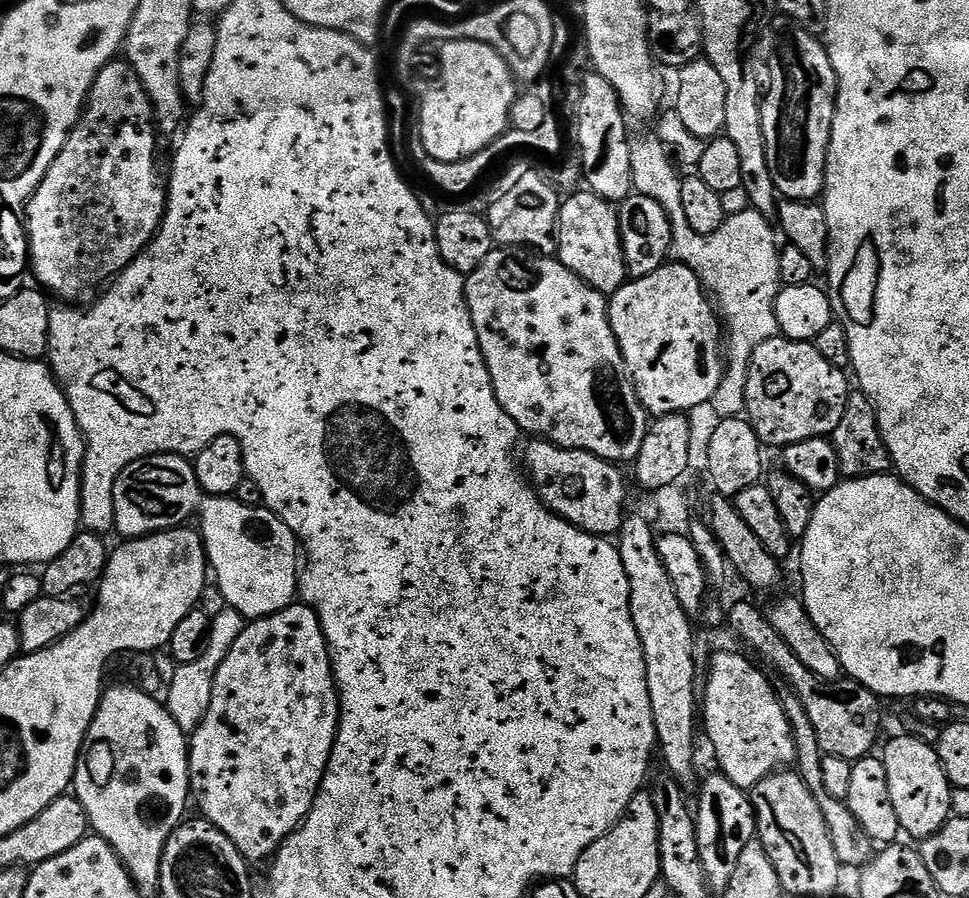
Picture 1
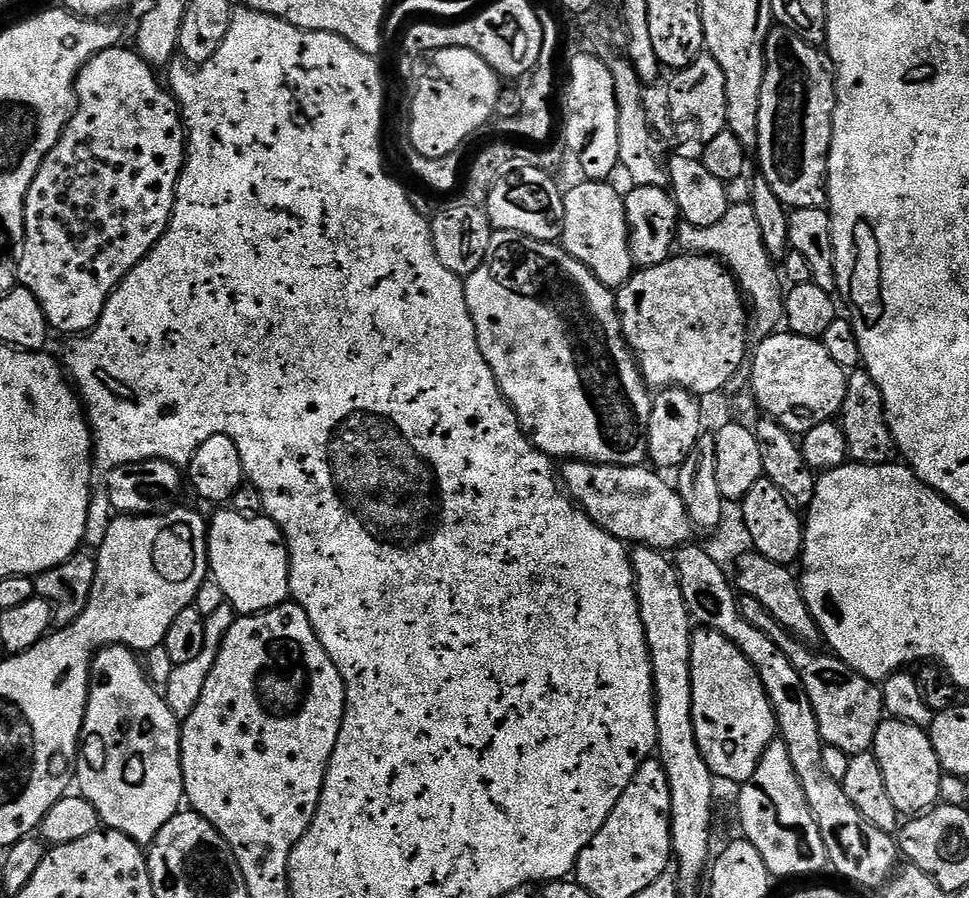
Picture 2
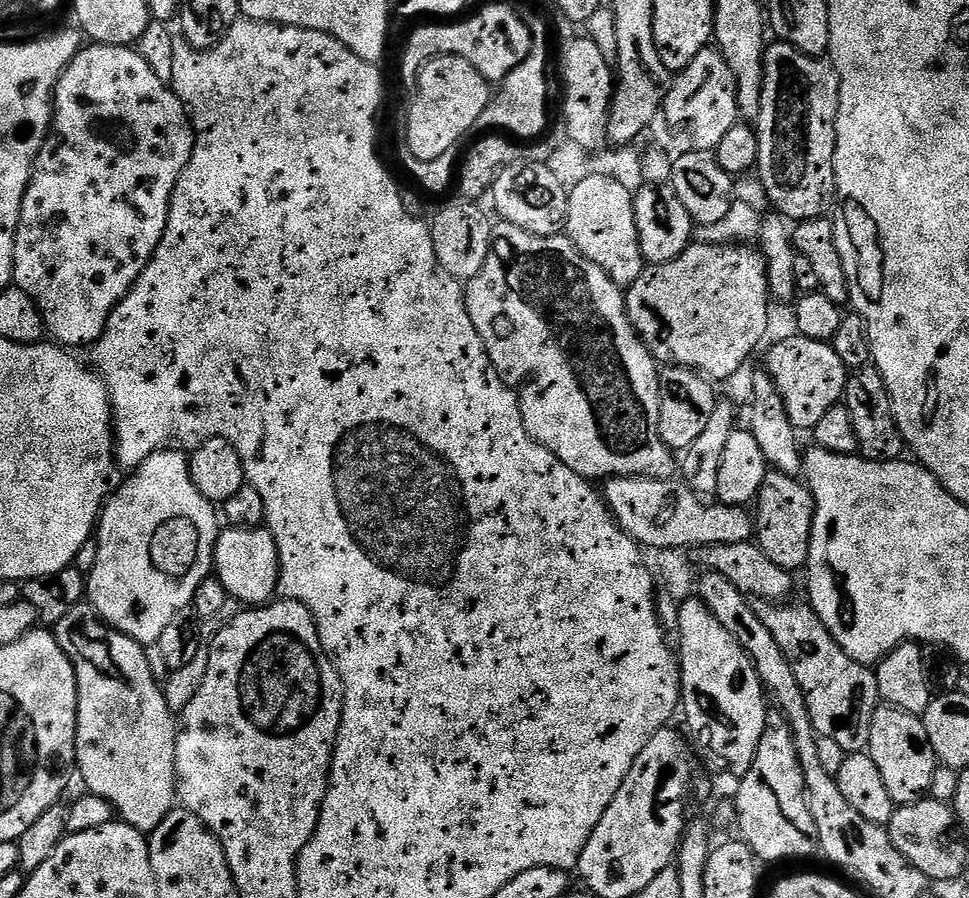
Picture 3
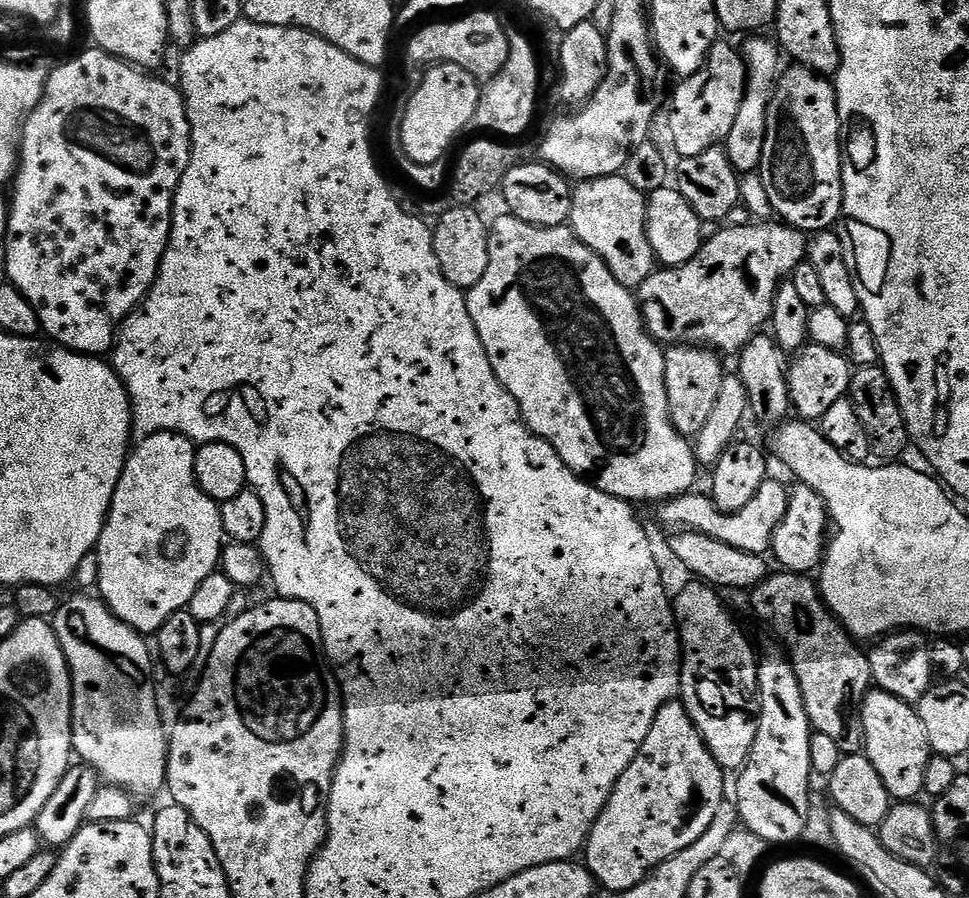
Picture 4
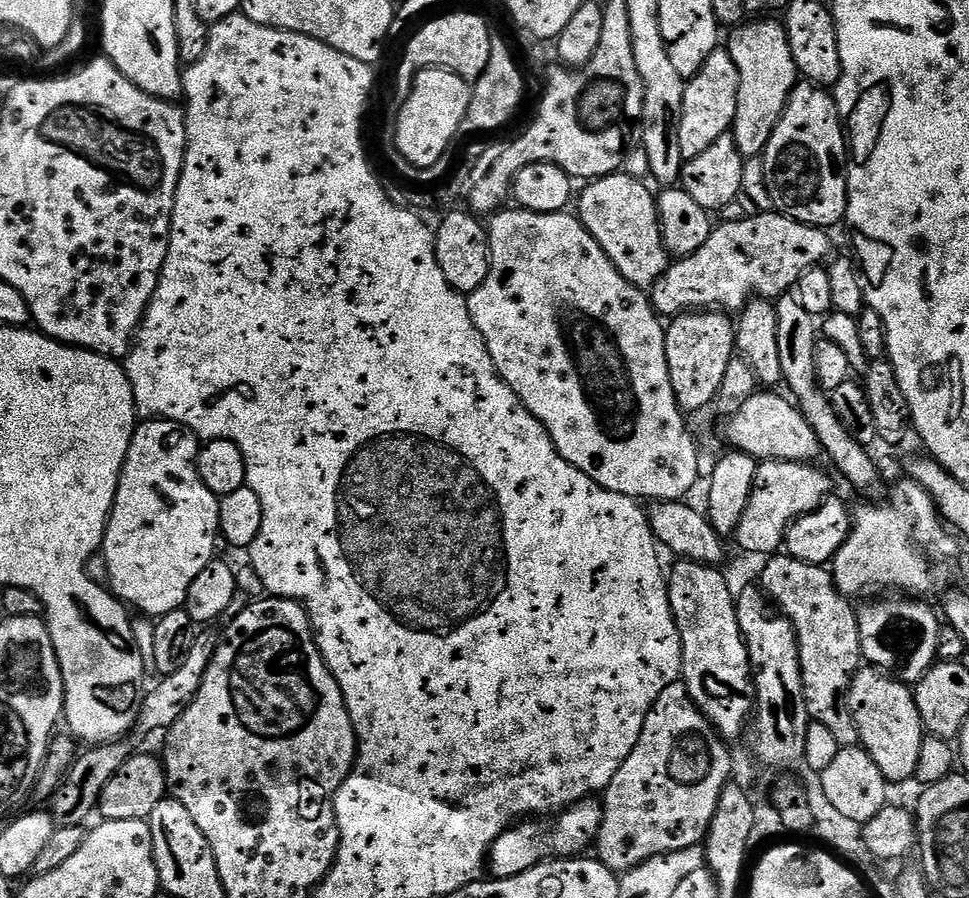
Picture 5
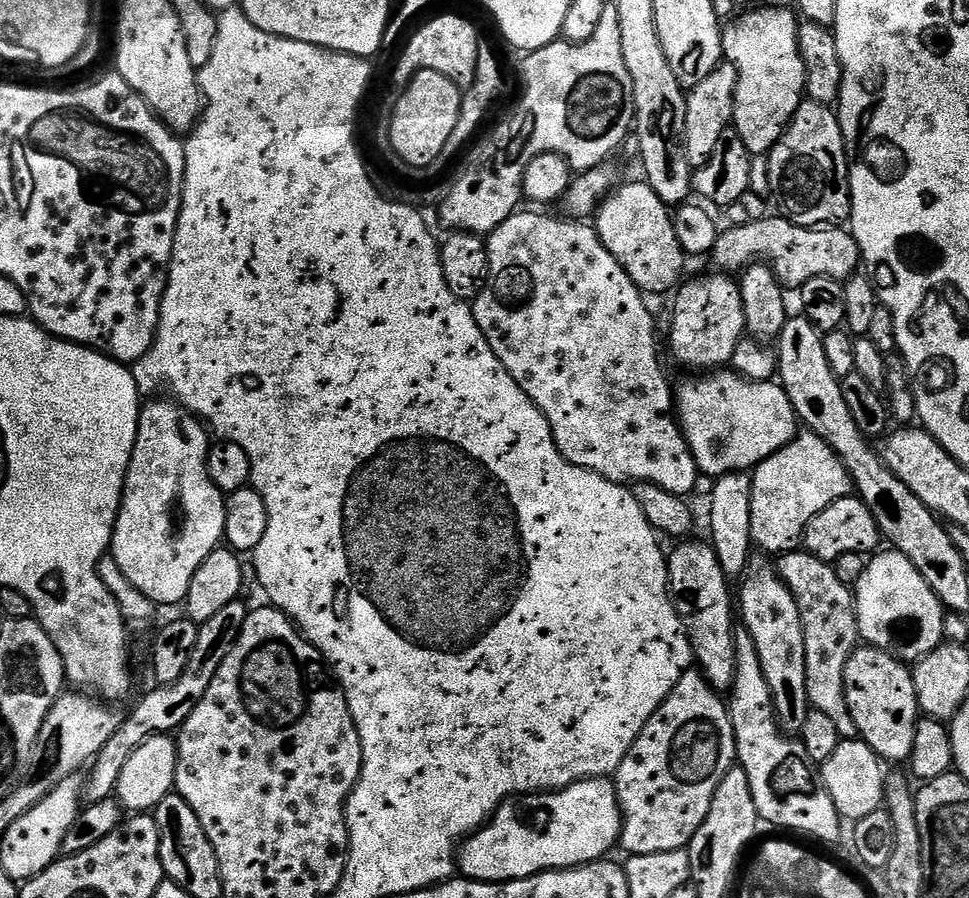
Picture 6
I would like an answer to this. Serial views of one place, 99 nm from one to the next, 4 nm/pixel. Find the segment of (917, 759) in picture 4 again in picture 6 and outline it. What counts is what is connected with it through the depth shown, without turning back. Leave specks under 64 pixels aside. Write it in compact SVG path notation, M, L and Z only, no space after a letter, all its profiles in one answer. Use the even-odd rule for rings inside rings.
M858 646L846 662L844 689L848 713L860 731L859 739L868 744L881 761L907 761L914 750L914 730L921 715L912 681L912 668L882 650Z

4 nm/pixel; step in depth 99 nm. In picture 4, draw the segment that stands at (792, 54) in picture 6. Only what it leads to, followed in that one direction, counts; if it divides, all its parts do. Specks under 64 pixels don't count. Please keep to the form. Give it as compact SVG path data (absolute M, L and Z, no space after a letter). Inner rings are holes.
M760 34L753 35L742 44L744 64L748 67L748 85L742 98L742 106L738 110L738 118L734 118L734 127L730 130L726 141L726 151L730 162L737 173L755 173L762 162L762 146L766 142L766 126L768 125L768 107L776 84L780 81L782 49L775 39L763 40Z

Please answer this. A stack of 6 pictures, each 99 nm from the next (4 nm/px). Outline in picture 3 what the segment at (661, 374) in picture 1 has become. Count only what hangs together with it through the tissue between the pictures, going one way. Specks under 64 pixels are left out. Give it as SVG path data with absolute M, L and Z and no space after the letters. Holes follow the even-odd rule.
M691 243L688 249L678 258L670 262L661 264L648 264L635 282L626 290L626 303L628 305L628 317L634 326L634 330L640 336L641 342L648 347L657 361L663 362L668 366L679 366L682 368L694 368L705 377L711 378L716 382L725 382L732 374L744 363L753 359L752 351L764 340L764 335L768 332L768 261L755 247L741 246L739 243L730 244L700 244Z

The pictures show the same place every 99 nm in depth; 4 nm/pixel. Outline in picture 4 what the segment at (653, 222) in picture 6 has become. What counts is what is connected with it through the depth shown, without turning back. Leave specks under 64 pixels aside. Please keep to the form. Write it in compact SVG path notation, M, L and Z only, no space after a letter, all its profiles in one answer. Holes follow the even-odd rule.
M623 174L603 176L597 180L582 180L572 188L572 209L568 224L572 233L579 238L622 282L622 286L639 290L642 282L657 271L658 261L646 234L646 210L648 202L645 193L639 192Z

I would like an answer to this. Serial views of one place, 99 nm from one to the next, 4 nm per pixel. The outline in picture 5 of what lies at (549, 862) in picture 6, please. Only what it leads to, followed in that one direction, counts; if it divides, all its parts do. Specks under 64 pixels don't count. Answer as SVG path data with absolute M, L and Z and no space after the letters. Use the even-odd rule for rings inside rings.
M589 798L565 808L563 812L555 817L556 825L552 833L540 832L539 823L520 822L503 832L502 835L492 843L492 850L488 853L486 861L491 875L497 880L510 878L530 870L549 857L576 858L593 847L596 842L596 835L600 833L602 818L604 817L603 807L595 799Z

